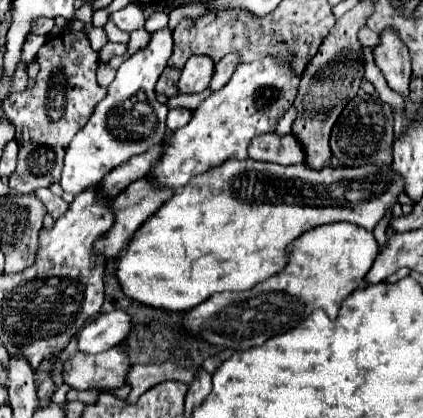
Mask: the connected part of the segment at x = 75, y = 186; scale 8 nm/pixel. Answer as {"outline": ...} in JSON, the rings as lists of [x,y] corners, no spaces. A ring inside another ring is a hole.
{"outline":[[[163,28],[151,34],[151,42],[145,50],[139,50],[119,66],[115,80],[109,84],[109,94],[95,106],[89,122],[75,134],[75,138],[67,148],[65,166],[59,182],[65,192],[73,196],[81,194],[85,188],[95,186],[95,182],[99,182],[99,178],[103,178],[107,170],[113,170],[121,162],[127,162],[131,156],[147,152],[151,146],[159,144],[165,138],[167,130],[165,116],[169,108],[165,104],[159,104],[155,96],[155,84],[159,80],[159,74],[167,66],[171,48],[173,48],[171,30]],[[113,136],[119,136],[119,144],[111,144]],[[73,146],[85,148],[79,154],[75,152]]]}

